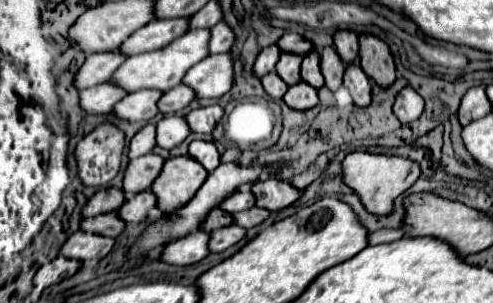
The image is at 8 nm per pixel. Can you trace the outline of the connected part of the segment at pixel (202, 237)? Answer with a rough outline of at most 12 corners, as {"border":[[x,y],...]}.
{"border":[[195,229],[165,247],[159,259],[193,265],[209,253],[209,233]]}

